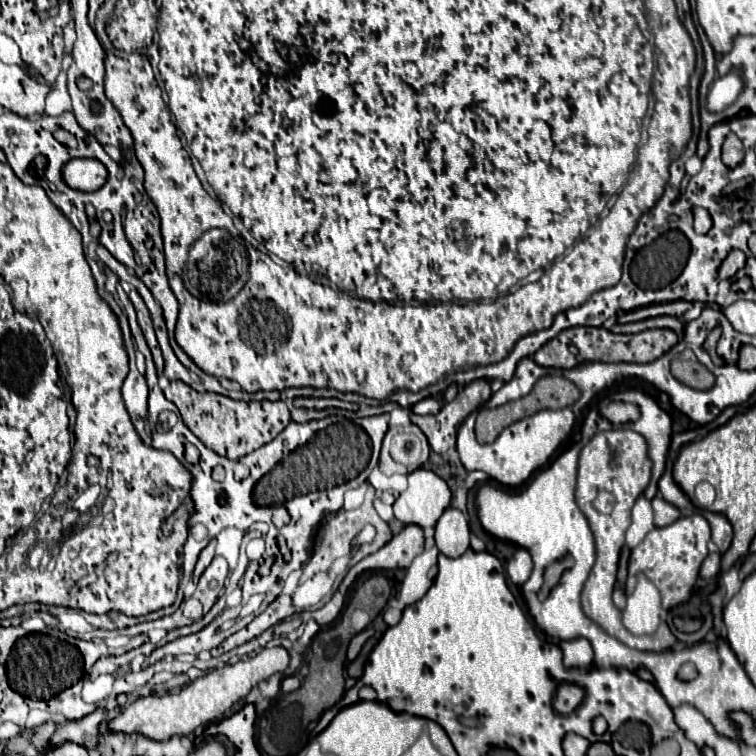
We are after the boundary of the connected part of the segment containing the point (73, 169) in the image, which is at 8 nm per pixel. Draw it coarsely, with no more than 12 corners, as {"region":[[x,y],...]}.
{"region":[[75,158],[63,168],[65,182],[95,192],[107,168],[95,158]]}

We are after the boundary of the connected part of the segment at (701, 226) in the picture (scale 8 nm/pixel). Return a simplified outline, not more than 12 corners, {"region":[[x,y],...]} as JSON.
{"region":[[693,209],[694,230],[706,234],[712,227],[707,210]]}

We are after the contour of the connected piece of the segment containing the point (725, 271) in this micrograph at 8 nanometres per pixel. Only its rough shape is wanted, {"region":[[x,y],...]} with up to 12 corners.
{"region":[[733,249],[718,275],[731,279],[746,265],[746,254]]}

